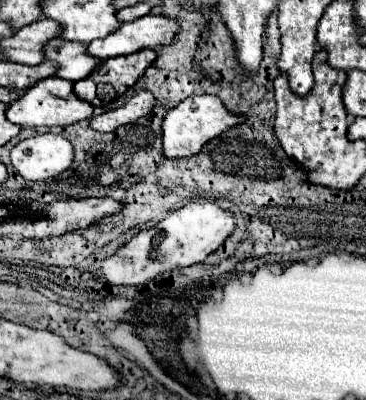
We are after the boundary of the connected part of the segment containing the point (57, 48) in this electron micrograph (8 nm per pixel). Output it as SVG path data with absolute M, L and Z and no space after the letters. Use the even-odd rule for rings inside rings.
M62 37L48 43L44 53L46 53L46 59L56 61L60 65L60 69L56 71L56 77L62 77L68 81L84 79L102 63L102 59L88 53L86 43L66 41Z

